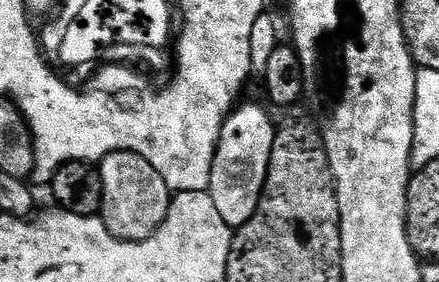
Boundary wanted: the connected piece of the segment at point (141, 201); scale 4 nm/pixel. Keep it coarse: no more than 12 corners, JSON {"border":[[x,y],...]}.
{"border":[[148,160],[100,163],[100,217],[125,242],[145,242],[172,191]]}

